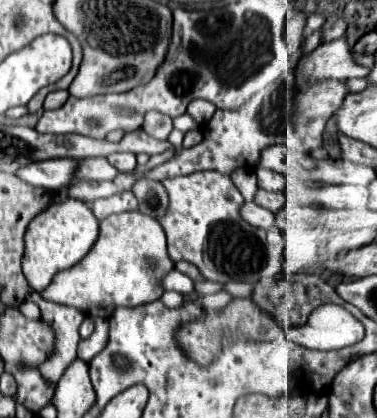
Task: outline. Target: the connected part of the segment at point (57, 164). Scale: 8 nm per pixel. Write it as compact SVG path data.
M61 158L61 160L45 160L41 164L29 164L17 172L25 182L33 186L43 186L49 190L61 190L67 188L71 182L75 182L77 172L75 160Z

